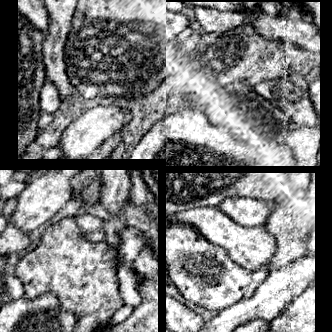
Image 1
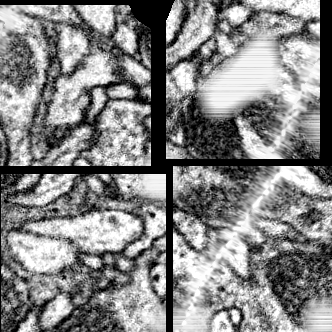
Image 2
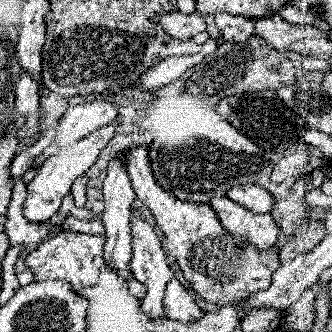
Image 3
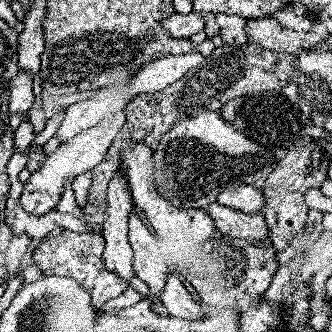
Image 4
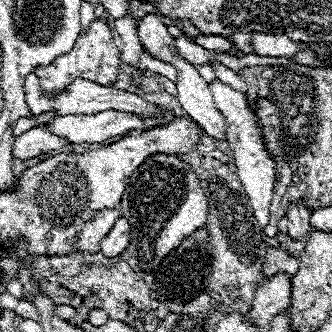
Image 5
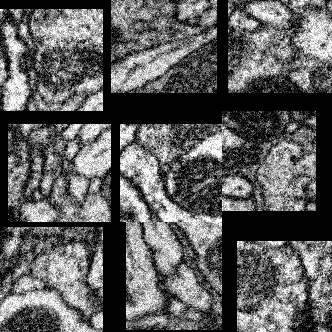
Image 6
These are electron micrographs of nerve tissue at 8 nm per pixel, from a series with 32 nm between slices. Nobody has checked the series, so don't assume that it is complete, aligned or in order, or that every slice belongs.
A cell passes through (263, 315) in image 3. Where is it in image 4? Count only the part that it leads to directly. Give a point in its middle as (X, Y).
(224, 271)

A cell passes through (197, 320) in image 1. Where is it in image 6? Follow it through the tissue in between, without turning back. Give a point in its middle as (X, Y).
(185, 285)

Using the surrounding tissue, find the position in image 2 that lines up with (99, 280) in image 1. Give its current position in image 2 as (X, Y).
(110, 133)

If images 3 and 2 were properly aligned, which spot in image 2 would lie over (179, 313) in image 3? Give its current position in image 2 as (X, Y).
(83, 45)

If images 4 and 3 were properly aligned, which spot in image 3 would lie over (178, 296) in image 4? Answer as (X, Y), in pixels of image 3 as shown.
(175, 297)

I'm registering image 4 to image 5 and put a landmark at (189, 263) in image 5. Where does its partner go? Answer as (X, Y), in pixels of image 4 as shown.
(260, 117)

